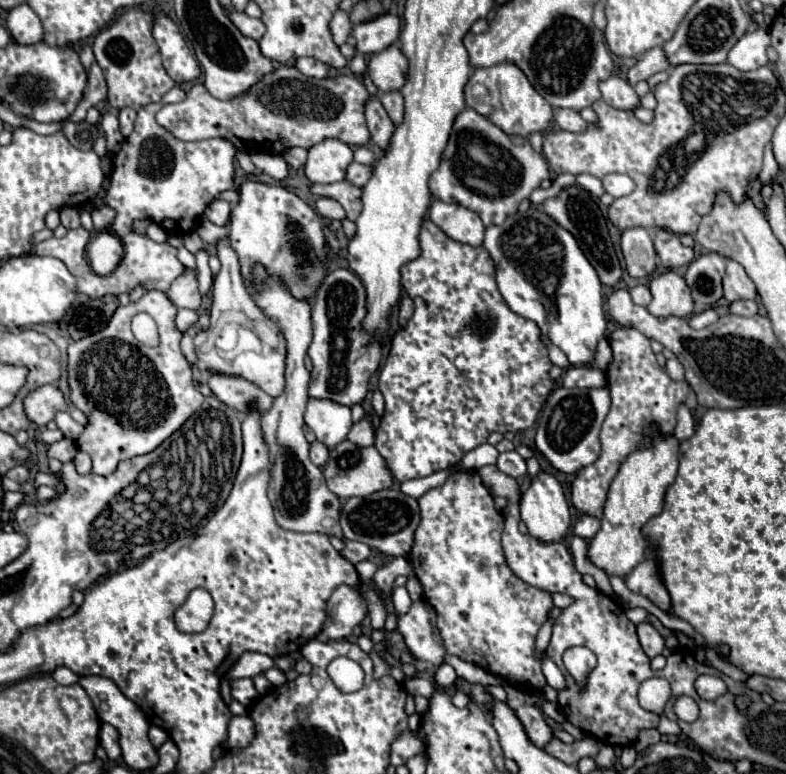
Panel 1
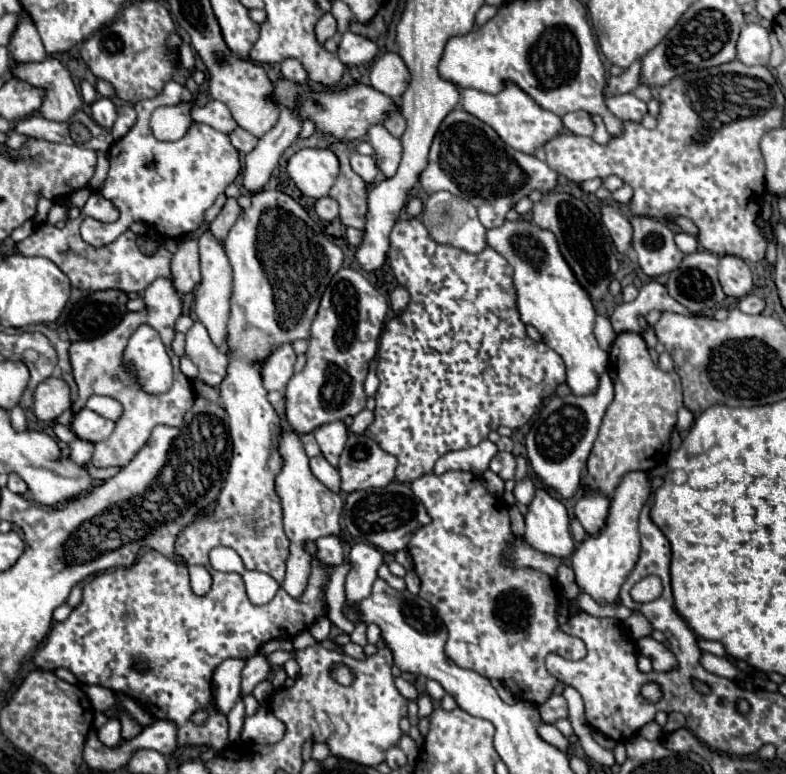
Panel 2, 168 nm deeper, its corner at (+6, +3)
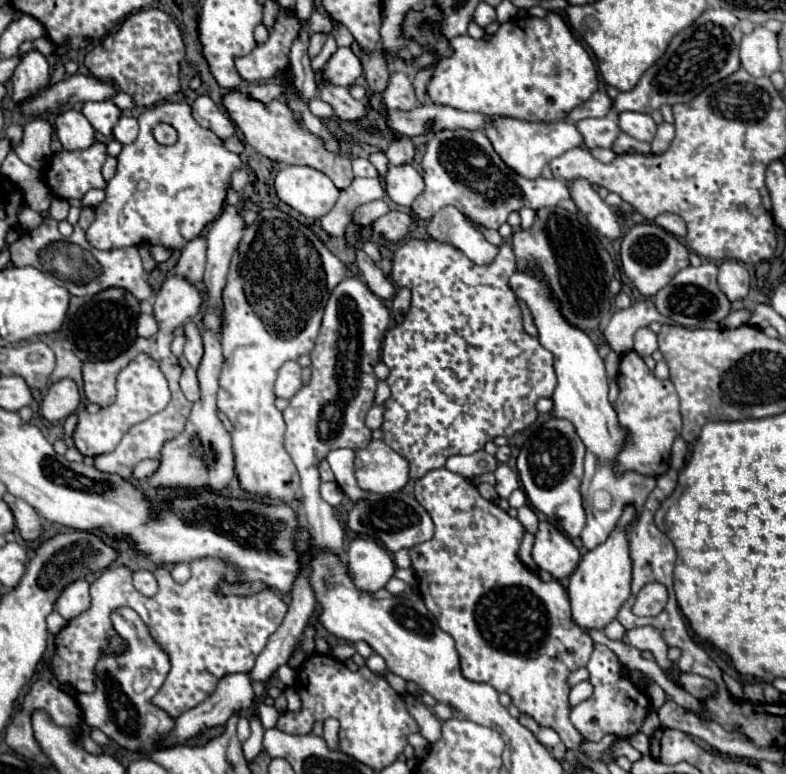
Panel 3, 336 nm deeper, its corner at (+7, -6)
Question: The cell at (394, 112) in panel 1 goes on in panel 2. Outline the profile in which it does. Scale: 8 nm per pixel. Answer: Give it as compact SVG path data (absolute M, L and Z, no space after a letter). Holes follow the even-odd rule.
M393 110L391 114L387 114L387 118L385 118L385 122L383 122L383 126L393 134L393 136L401 136L403 134L403 130L405 130L405 118L397 112L397 110Z

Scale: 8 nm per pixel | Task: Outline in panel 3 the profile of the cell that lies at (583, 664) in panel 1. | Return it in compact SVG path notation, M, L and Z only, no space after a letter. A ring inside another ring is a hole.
M442 467L418 479L414 495L430 513L436 531L430 541L410 549L412 569L416 571L418 589L428 611L436 617L440 629L456 641L462 675L470 681L488 683L498 693L508 693L520 713L530 715L540 727L554 729L566 749L582 753L584 737L570 723L570 685L566 679L576 669L586 667L594 641L572 621L566 589L558 581L544 583L536 573L522 565L518 547L526 529L518 519L510 517L492 501L486 501L470 479Z

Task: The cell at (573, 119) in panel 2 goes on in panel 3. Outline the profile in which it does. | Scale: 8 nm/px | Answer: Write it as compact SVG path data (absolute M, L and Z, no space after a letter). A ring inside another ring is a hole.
M602 117L602 119L582 119L576 123L578 131L584 135L584 145L588 149L596 147L612 147L614 139L620 135L620 127L616 117Z

